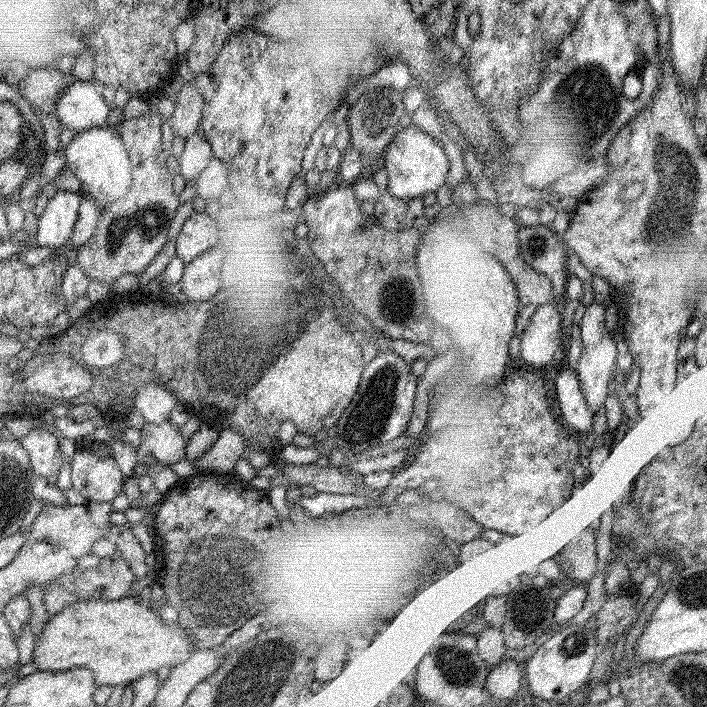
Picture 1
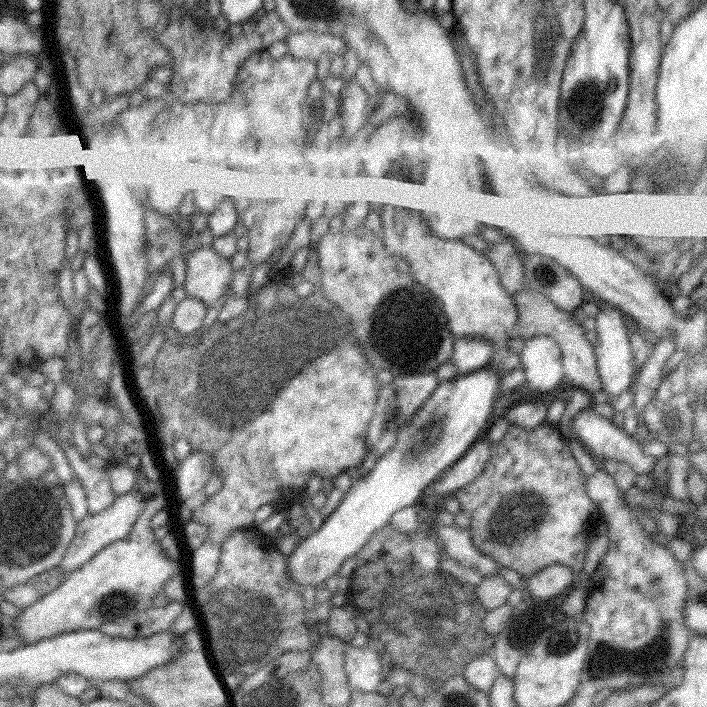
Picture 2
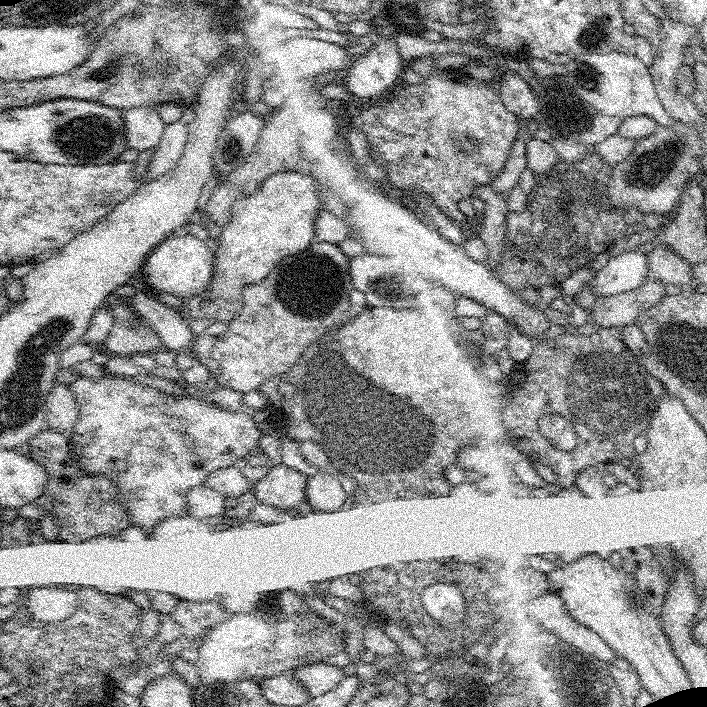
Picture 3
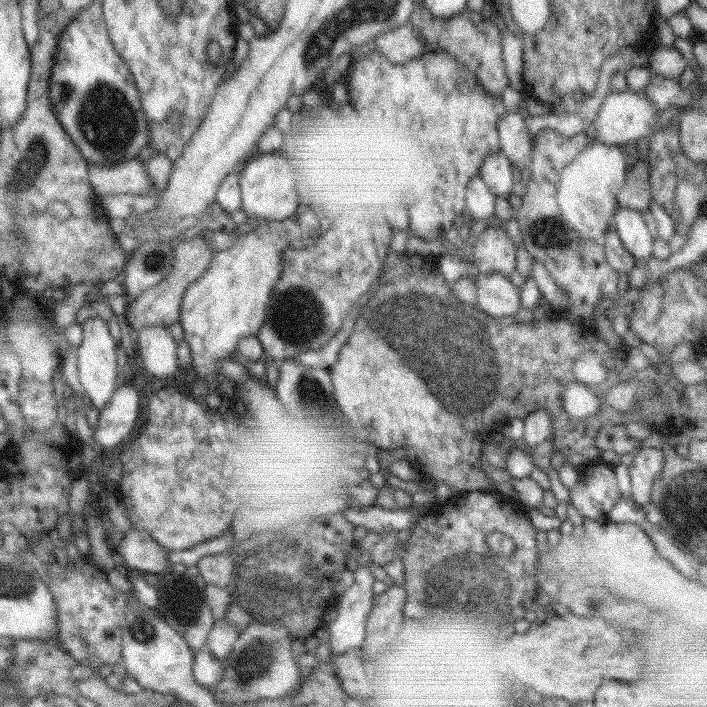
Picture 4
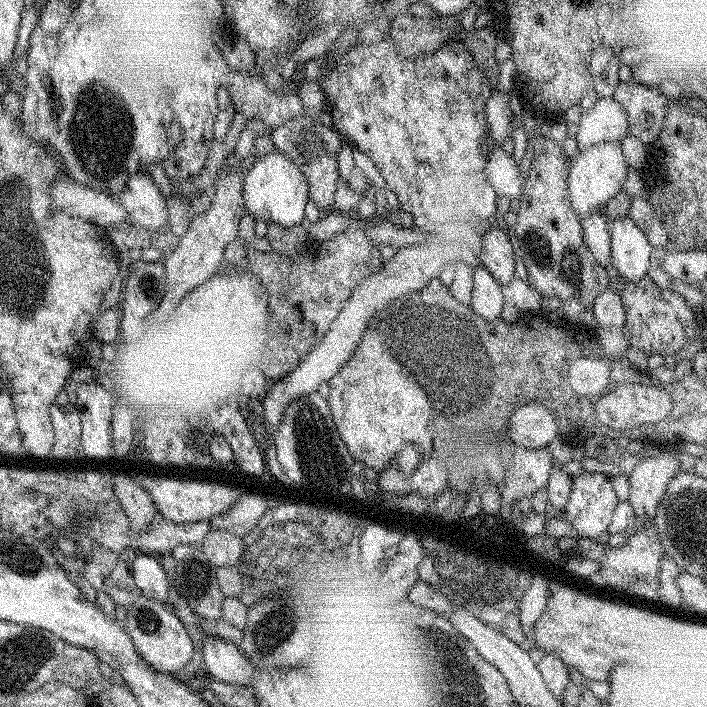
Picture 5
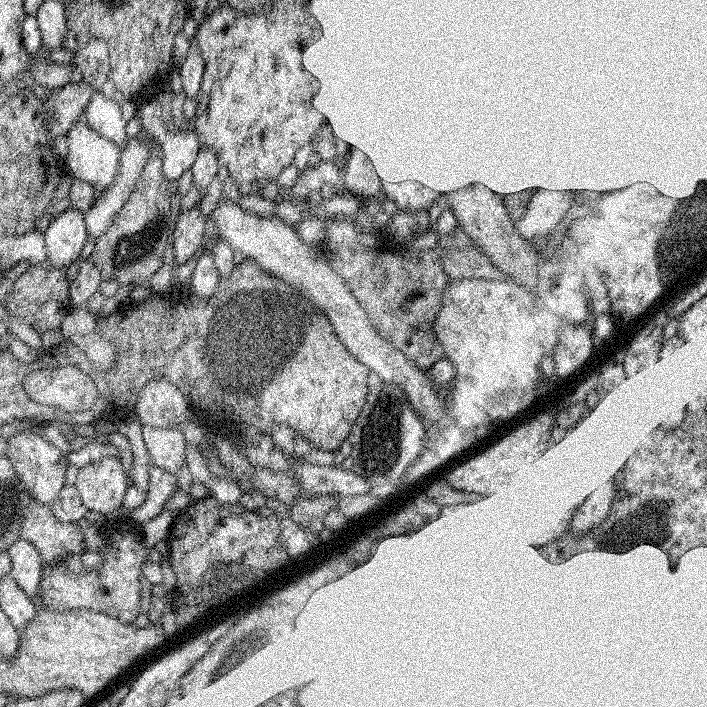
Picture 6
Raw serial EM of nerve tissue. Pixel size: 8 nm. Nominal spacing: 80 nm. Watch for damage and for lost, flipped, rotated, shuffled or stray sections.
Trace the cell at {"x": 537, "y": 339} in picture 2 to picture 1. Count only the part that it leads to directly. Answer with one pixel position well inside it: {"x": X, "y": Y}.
{"x": 543, "y": 338}

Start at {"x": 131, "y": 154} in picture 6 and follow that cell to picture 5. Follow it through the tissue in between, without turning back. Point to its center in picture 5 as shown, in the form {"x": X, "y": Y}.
{"x": 596, "y": 232}

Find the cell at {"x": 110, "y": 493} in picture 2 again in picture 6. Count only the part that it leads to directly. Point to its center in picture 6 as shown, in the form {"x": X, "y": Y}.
{"x": 42, "y": 469}

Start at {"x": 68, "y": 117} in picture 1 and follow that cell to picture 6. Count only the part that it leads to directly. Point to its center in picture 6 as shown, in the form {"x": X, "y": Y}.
{"x": 103, "y": 116}

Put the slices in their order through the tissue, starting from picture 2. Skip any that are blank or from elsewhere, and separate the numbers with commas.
2, 3, 4, 1, 5, 6

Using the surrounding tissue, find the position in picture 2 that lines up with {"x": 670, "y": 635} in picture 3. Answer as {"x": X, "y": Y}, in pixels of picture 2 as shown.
{"x": 67, "y": 639}

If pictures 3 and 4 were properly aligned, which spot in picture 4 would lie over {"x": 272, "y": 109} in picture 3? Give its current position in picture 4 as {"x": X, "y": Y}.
{"x": 125, "y": 303}

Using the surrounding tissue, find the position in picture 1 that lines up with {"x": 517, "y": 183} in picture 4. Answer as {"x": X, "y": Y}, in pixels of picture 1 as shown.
{"x": 177, "y": 169}

